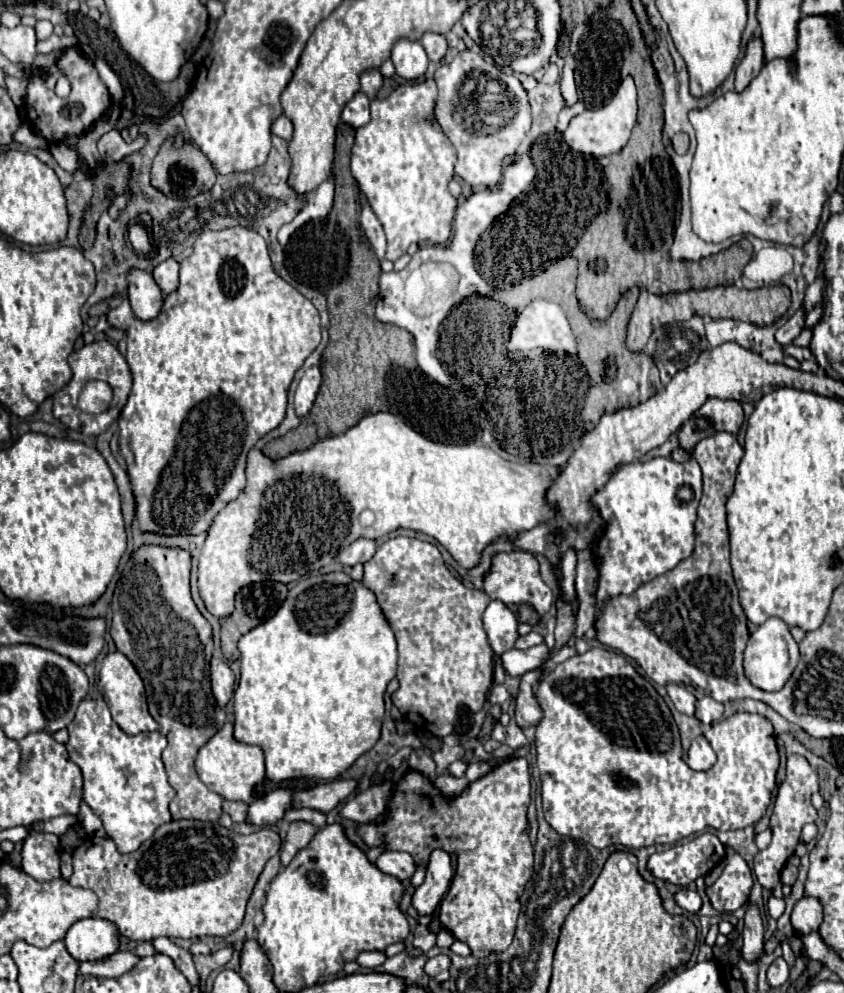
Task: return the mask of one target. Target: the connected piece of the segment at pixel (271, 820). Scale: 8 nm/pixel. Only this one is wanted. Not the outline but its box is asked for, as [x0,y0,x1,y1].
[246,790,292,826]

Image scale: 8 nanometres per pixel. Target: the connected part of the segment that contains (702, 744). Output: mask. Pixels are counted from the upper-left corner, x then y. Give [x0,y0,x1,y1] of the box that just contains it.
[688,736,716,770]

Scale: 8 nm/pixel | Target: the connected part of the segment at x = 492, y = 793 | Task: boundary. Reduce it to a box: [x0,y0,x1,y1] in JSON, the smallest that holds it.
[358,758,534,958]

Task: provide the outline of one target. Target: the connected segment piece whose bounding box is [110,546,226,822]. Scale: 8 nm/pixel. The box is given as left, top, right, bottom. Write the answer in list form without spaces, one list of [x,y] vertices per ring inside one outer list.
[[[142,546],[126,564],[122,578],[116,586],[112,600],[112,628],[110,634],[118,652],[122,652],[138,670],[144,686],[150,716],[158,722],[160,732],[166,734],[168,746],[162,752],[162,760],[168,772],[168,782],[176,790],[176,798],[170,804],[174,820],[208,820],[216,822],[222,814],[222,796],[212,792],[196,774],[194,760],[198,750],[226,724],[226,712],[216,704],[210,690],[210,654],[212,654],[212,626],[198,612],[190,596],[190,552],[178,548]]]

